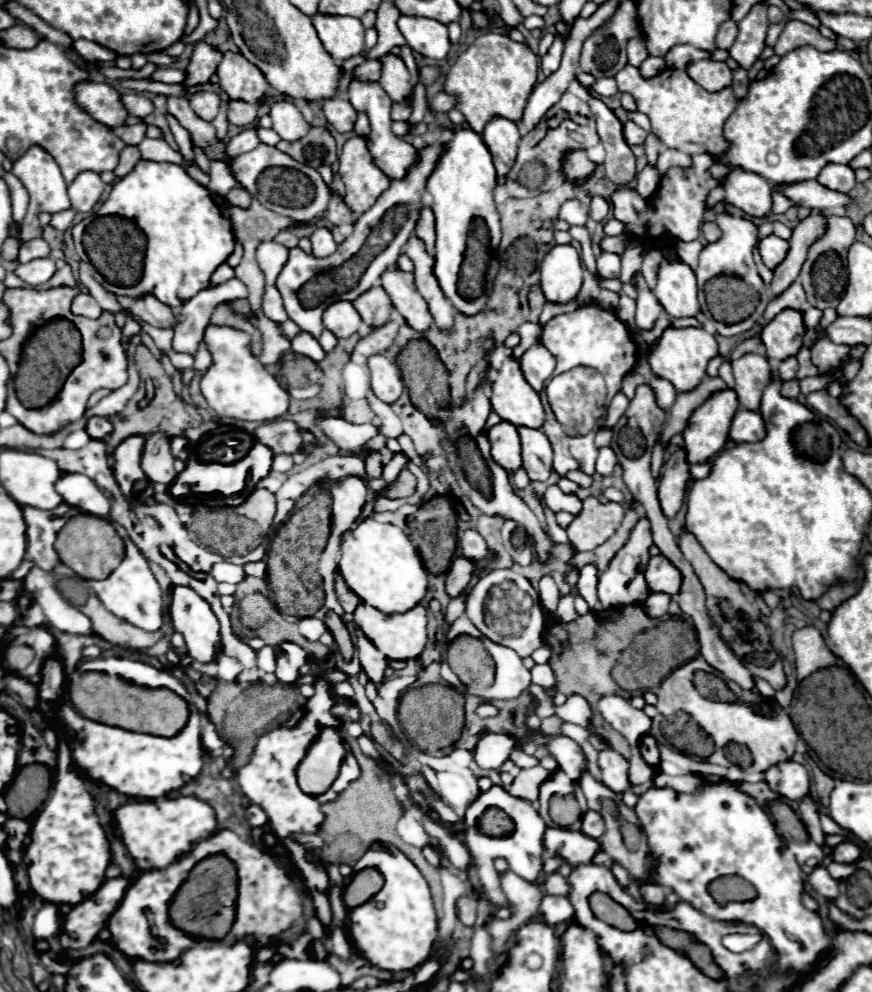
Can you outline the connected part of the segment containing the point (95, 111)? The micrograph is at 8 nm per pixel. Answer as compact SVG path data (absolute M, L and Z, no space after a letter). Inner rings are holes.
M81 82L77 84L75 94L79 106L85 108L95 120L111 128L125 124L129 112L121 102L121 94L113 86L105 82Z

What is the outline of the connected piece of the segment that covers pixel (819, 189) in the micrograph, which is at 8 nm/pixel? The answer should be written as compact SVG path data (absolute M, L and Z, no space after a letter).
M817 180L777 184L775 190L783 192L797 206L805 206L809 210L821 210L827 214L843 214L845 206L849 204L849 196L841 192L833 192L821 186Z

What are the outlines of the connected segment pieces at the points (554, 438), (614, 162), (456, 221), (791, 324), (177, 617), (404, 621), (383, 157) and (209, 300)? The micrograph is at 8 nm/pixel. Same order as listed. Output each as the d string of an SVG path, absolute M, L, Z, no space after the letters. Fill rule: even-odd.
M549 406L545 408L545 424L543 434L549 438L553 446L553 470L559 476L565 476L569 470L581 470L589 476L595 474L595 463L598 456L598 448L593 442L593 434L587 434L585 438L565 438L561 434L561 426L557 426L557 418L549 414Z
M579 88L597 118L597 134L607 150L605 174L615 184L629 184L635 176L635 156L623 138L623 126L617 116L597 98L589 94L587 88Z
M457 128L453 138L445 144L445 154L439 158L435 172L427 180L427 192L433 196L431 210L435 214L435 230L437 230L433 274L439 282L439 288L451 300L453 308L463 316L479 314L487 302L487 296L481 296L477 300L461 298L457 294L457 278L459 278L459 268L463 264L463 256L465 256L469 224L473 218L485 220L491 234L491 244L499 246L501 224L499 224L499 212L493 202L495 184L497 184L495 166L481 136L469 128Z
M783 310L761 332L765 356L769 360L785 360L795 356L803 346L803 318L797 310Z
M175 586L171 602L173 628L183 634L189 656L207 662L219 644L219 622L209 602L205 602L193 588Z
M359 604L353 612L359 630L391 660L409 660L417 658L427 644L427 612L423 606L415 606L403 614L383 614L373 606Z
M353 78L349 88L347 88L347 100L351 102L351 106L357 110L357 112L365 112L369 122L371 122L371 134L369 134L369 152L373 156L373 162L391 178L391 180L397 180L397 178L403 178L407 174L407 168L417 160L417 150L405 142L403 138L395 136L391 132L391 98L387 96L387 92L383 90L383 86L379 82L363 82L363 80L357 80Z
M231 278L217 288L201 290L197 296L185 302L181 306L181 314L177 316L173 350L195 356L197 346L203 340L205 326L209 324L217 304L237 300L237 298L247 298L247 286L239 278Z

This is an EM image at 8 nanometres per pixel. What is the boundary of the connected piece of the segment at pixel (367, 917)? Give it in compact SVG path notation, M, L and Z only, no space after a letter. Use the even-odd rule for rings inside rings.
M371 848L353 868L367 866L377 868L383 874L385 886L367 904L349 911L349 936L363 958L367 958L373 966L391 972L415 970L431 956L433 942L437 938L437 916L429 886L417 866L399 850L389 852Z

